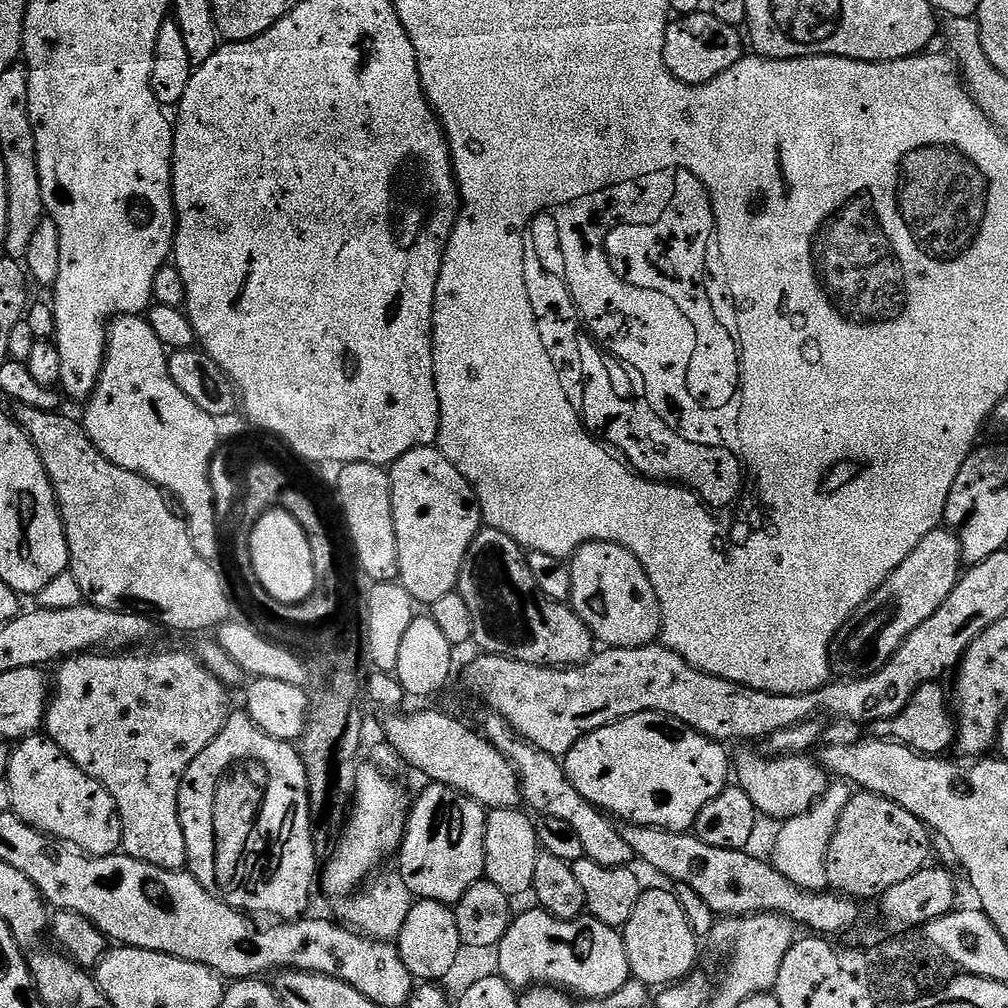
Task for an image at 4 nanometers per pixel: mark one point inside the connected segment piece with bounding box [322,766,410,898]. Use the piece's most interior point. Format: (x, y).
(374, 833)

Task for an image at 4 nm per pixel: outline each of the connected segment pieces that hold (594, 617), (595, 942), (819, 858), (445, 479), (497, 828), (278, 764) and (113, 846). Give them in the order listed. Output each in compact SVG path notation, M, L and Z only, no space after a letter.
M590 542L570 558L572 598L570 607L586 622L601 645L610 648L645 648L660 640L660 603L642 562L617 544Z
M539 906L515 917L495 949L499 975L517 990L555 986L585 1000L613 996L630 983L632 971L626 958L623 935L590 915L576 920L554 918Z
M840 782L837 785L837 788L836 785L829 787L823 801L815 804L806 814L783 821L779 825L780 833L772 844L772 867L778 870L778 874L782 874L782 878L794 882L794 886L804 888L808 892L822 892L828 888L826 854L830 850L830 842L834 838L840 816L844 813L850 795L847 783Z
M436 446L410 450L403 458L391 465L390 475L394 530L398 538L398 566L400 567L398 580L412 596L413 601L430 606L438 602L438 598L457 591L462 562L482 527L480 504L476 500L472 487L466 482L466 478L458 474L456 467Z
M494 808L487 813L487 817L484 835L485 877L509 898L529 895L532 892L536 863L542 851L533 817L520 808Z
M240 710L240 712L233 711L228 717L228 721L222 726L222 730L215 738L210 742L210 746L206 746L206 750L202 750L202 754L198 754L198 758L194 758L194 762L190 762L190 766L186 770L186 774L182 778L180 783L180 793L178 794L178 810L180 811L180 821L182 822L182 834L186 838L186 846L188 847L188 862L186 865L187 871L191 872L195 880L198 881L204 889L210 894L214 894L217 898L224 904L229 904L232 908L237 908L239 912L245 914L257 914L256 912L261 912L264 916L272 916L268 918L275 918L280 922L287 922L290 920L301 919L305 915L304 912L308 908L308 903L312 900L312 883L317 883L318 880L318 864L316 868L316 863L318 863L318 857L315 852L314 842L311 841L311 818L310 810L308 809L308 782L307 782L307 772L304 769L303 759L300 757L297 745L295 743L289 742L287 740L279 740L274 738L270 734L266 734L259 726L253 722L252 719L248 717L247 711Z
M47 735L28 736L11 749L6 779L12 795L12 811L30 827L90 856L110 856L121 851L124 835L114 798L97 780L82 771L53 740L49 740Z

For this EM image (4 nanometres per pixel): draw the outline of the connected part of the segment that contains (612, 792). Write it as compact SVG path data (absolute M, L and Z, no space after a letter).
M639 712L633 716L627 716L621 720L615 720L612 724L602 726L598 730L594 730L590 734L586 734L581 740L574 745L568 755L563 757L564 772L568 775L567 783L576 791L584 800L588 800L601 812L609 817L615 818L617 821L625 824L641 824L642 826L654 826L662 830L670 830L671 832L688 832L695 829L698 814L702 814L702 810L710 802L714 802L714 798L718 798L718 794L722 794L725 788L730 784L730 756L728 760L728 752L723 743L703 736L698 730L694 730L690 726L686 726L676 716L667 716L665 712Z

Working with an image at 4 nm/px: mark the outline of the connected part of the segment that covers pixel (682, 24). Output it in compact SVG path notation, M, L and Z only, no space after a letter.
M707 11L693 12L690 16L673 19L668 25L664 57L666 66L674 78L687 84L708 84L718 74L730 70L746 55L746 44L741 33L735 28L726 26L726 22L718 22Z

